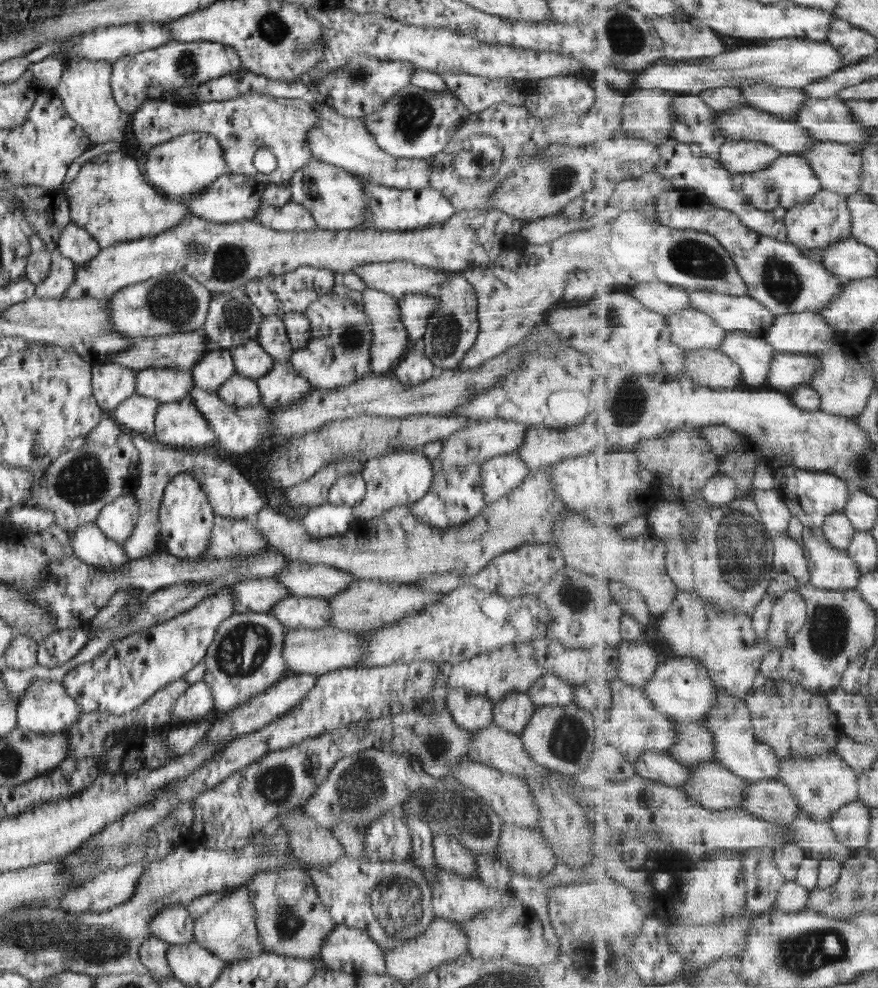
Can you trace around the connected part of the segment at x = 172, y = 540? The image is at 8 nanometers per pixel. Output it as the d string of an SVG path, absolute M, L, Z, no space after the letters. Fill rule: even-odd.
M179 472L176 476L173 476L164 489L163 499L159 507L161 526L158 535L165 543L165 552L182 560L202 561L204 559L203 554L205 554L210 544L214 516L206 493L201 489L200 483L190 473Z

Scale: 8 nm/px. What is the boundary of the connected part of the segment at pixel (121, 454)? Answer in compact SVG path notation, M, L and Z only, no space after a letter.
M123 431L113 446L99 444L76 444L62 456L55 458L46 470L40 472L31 486L31 498L23 506L38 508L38 510L52 510L55 523L63 529L70 530L75 526L95 523L102 508L110 504L119 496L133 495L139 485L139 450L134 446L131 435Z

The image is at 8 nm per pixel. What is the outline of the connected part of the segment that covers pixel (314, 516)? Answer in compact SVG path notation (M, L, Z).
M330 503L310 509L301 522L310 536L318 538L346 534L350 528L360 524L353 515L352 507L334 506Z

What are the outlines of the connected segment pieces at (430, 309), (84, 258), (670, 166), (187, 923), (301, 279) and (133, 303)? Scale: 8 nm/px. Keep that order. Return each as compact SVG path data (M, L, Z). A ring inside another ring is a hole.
M408 294L398 301L402 324L413 341L420 342L426 334L429 319L438 307L438 300L429 294Z
M73 220L60 232L56 246L60 255L70 258L77 267L90 262L100 250L98 242L90 235L90 232L76 225Z
M674 137L672 140L661 144L661 149L663 157L659 162L657 170L668 176L676 187L702 193L703 196L707 196L714 201L716 205L722 206L725 209L735 210L747 226L761 232L761 234L766 234L782 241L790 240L786 220L778 220L773 211L758 208L749 196L736 190L736 173L726 167L722 159L712 158L706 154L696 156L692 152L692 148L690 148L690 143L684 142L678 137Z
M171 904L163 908L149 924L151 936L170 944L188 944L195 940L194 918L187 904Z
M302 266L284 275L253 279L243 289L250 302L263 316L276 316L282 319L288 313L304 313L322 294L330 292L335 282L338 282L337 275L332 271Z
M185 273L152 278L127 286L108 299L115 329L131 339L158 338L158 335L200 331L206 322L212 292Z

